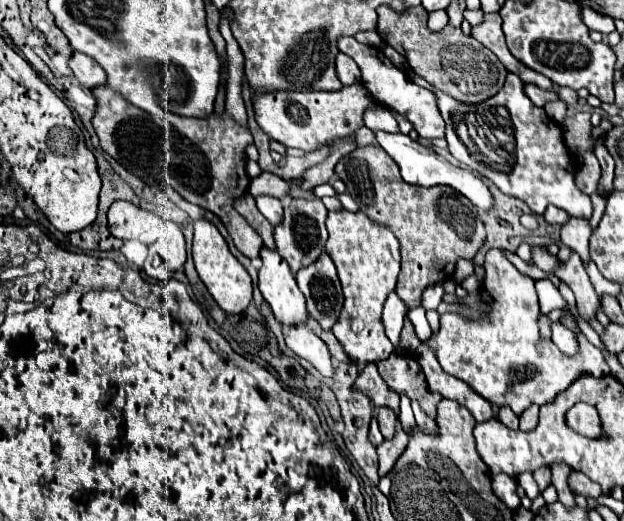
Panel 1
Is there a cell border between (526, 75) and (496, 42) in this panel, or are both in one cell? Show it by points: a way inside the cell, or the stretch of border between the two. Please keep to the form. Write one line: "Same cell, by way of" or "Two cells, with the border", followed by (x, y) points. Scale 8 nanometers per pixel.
Same cell, by way of (516, 66)

